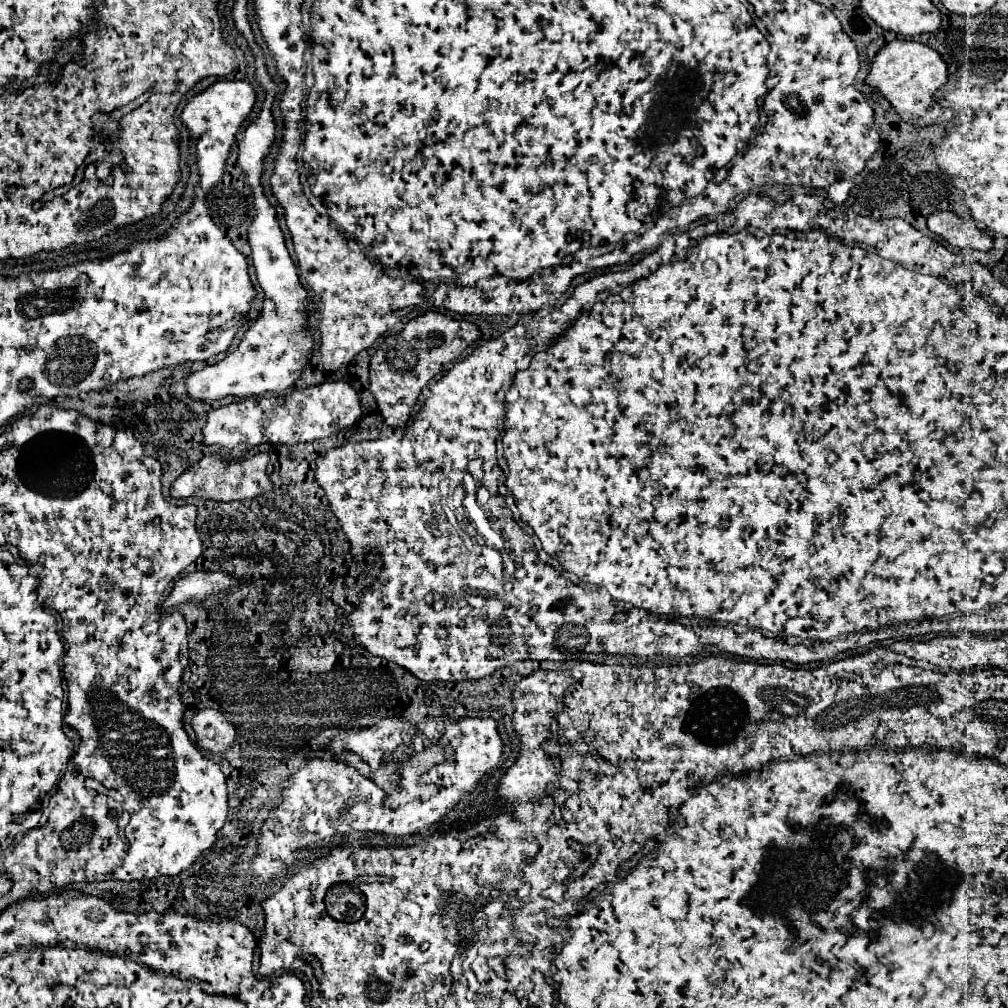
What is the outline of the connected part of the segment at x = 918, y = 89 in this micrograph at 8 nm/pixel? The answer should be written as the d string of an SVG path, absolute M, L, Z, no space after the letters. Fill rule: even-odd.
M894 40L876 52L870 64L870 72L864 78L864 84L880 90L882 96L894 106L894 110L904 122L928 126L954 118L954 112L950 108L942 108L934 100L934 92L942 84L946 84L946 80L948 66L936 50L932 50L928 44L920 44L914 40Z

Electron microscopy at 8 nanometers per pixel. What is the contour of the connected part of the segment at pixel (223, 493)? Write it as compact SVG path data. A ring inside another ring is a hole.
M256 454L246 460L230 460L230 458L216 458L204 456L196 462L190 470L186 470L170 488L172 498L204 498L216 502L236 502L236 500L252 500L264 492L274 490L274 484L264 470L268 466L268 454Z

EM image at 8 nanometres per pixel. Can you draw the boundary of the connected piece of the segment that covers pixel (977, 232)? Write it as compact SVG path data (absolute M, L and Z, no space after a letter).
M952 212L932 214L928 218L928 228L959 249L990 250L994 246L990 234L980 230L974 222L966 222Z

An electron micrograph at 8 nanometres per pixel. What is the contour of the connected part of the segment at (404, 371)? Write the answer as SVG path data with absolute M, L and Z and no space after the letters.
M428 312L410 320L402 332L388 336L370 360L370 392L378 402L384 422L392 428L404 426L428 382L442 372L442 366L456 362L480 334L480 328L468 320L456 320L442 312Z

